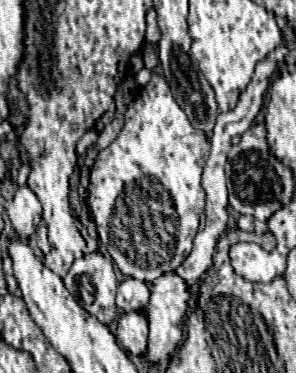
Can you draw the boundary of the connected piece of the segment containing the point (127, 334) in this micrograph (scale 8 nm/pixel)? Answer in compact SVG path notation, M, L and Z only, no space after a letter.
M124 313L118 321L116 337L120 339L122 347L134 355L140 357L146 351L146 339L148 339L148 319L144 313Z

